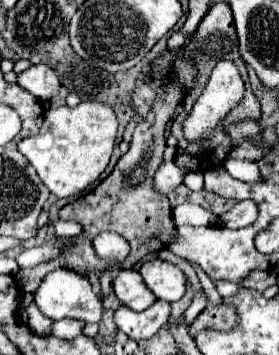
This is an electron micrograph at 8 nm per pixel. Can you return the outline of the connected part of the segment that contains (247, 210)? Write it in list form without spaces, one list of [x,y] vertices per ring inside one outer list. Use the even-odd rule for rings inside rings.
[[[241,200],[219,220],[221,220],[221,226],[225,228],[239,228],[239,226],[253,224],[255,218],[257,218],[257,206],[251,200]]]

